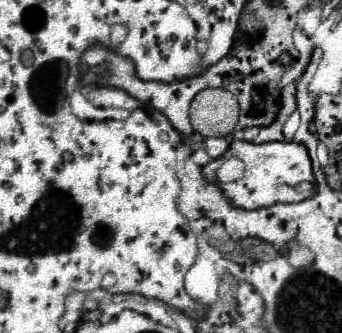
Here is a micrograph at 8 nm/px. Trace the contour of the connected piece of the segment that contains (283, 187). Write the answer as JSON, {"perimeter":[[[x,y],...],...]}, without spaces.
{"perimeter":[[[234,140],[224,158],[240,158],[246,164],[246,172],[242,180],[230,182],[230,184],[220,184],[224,190],[226,198],[238,208],[254,210],[254,208],[268,208],[274,204],[292,204],[292,202],[302,202],[308,200],[310,194],[306,186],[298,186],[302,182],[314,182],[312,174],[312,160],[308,156],[308,148],[298,142],[266,142],[262,146],[254,146],[252,142],[246,140]]]}

